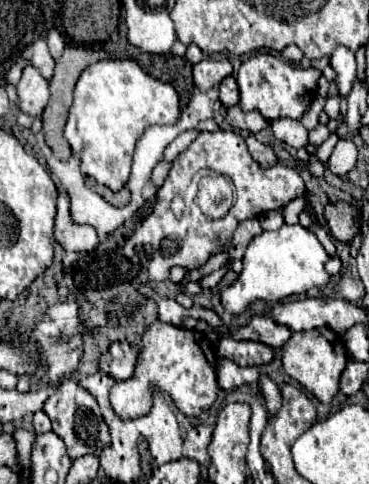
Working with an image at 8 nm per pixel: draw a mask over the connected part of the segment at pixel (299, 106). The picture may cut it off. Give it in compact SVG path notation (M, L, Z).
M256 54L240 66L236 76L240 88L240 106L246 112L258 110L266 120L302 118L312 104L320 76L322 72L318 68L294 68L272 54Z

